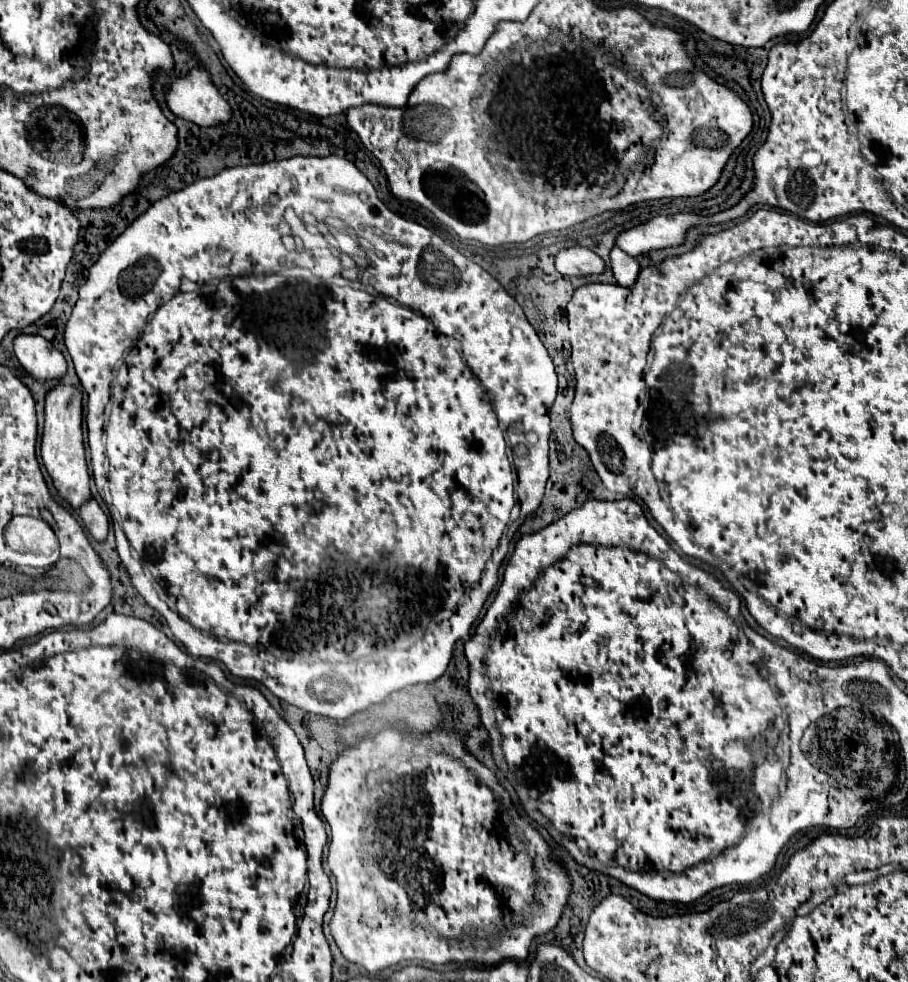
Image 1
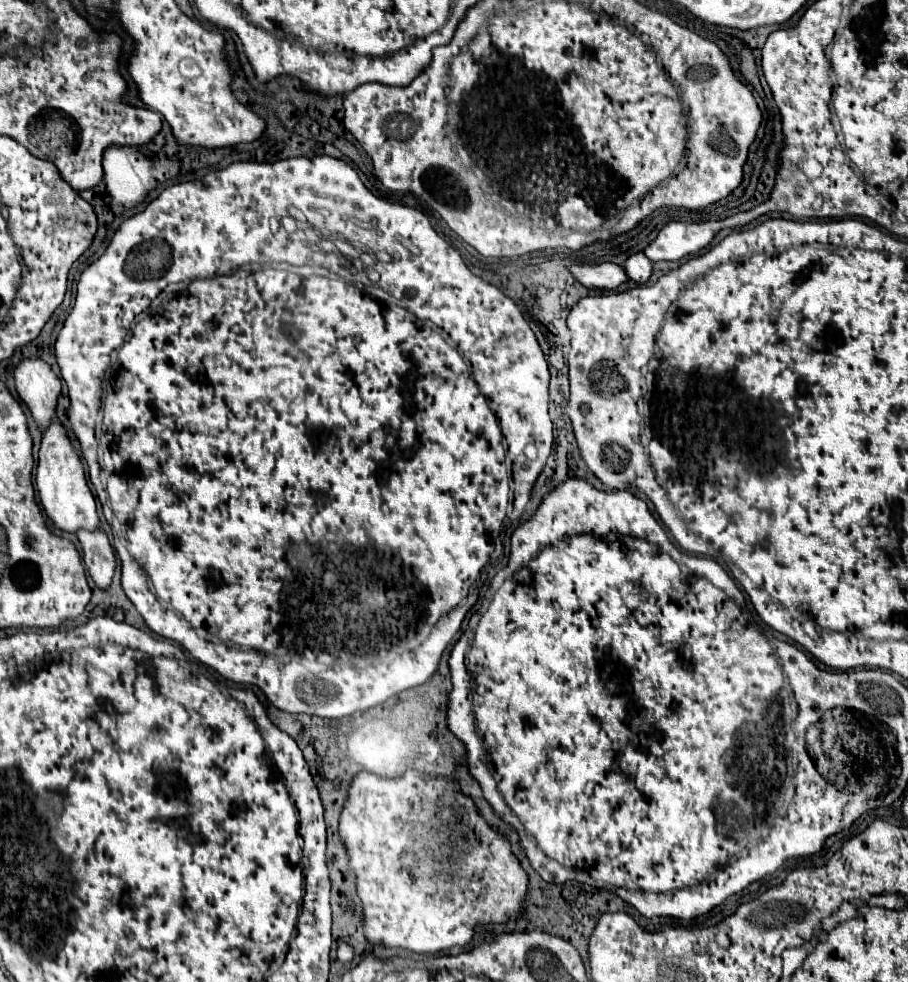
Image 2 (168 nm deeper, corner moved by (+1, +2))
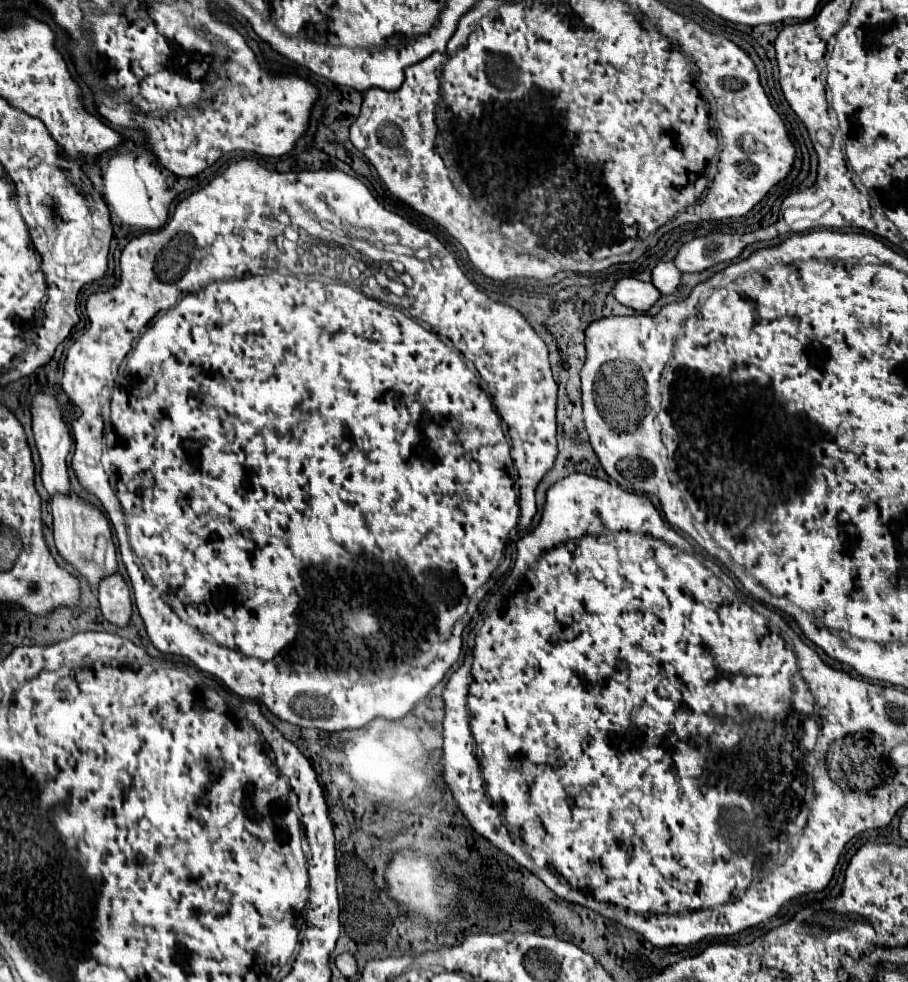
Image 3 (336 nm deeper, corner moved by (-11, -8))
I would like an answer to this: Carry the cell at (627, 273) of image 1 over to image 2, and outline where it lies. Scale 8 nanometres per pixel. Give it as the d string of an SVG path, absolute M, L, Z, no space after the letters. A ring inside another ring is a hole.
M635 253L627 259L625 271L627 271L629 279L633 279L635 283L647 283L653 267L649 267L649 259L643 253Z

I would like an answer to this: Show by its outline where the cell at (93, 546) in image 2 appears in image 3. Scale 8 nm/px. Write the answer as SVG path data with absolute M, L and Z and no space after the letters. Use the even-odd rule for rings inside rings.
M111 573L99 581L97 587L99 605L109 623L119 627L129 623L131 617L131 595L121 573Z

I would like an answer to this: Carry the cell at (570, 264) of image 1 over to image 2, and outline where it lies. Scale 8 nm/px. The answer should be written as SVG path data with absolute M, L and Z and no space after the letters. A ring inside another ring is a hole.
M601 263L601 265L573 265L571 267L573 277L589 287L589 289L601 289L601 291L613 291L621 283L629 281L627 273L621 265L615 263Z

